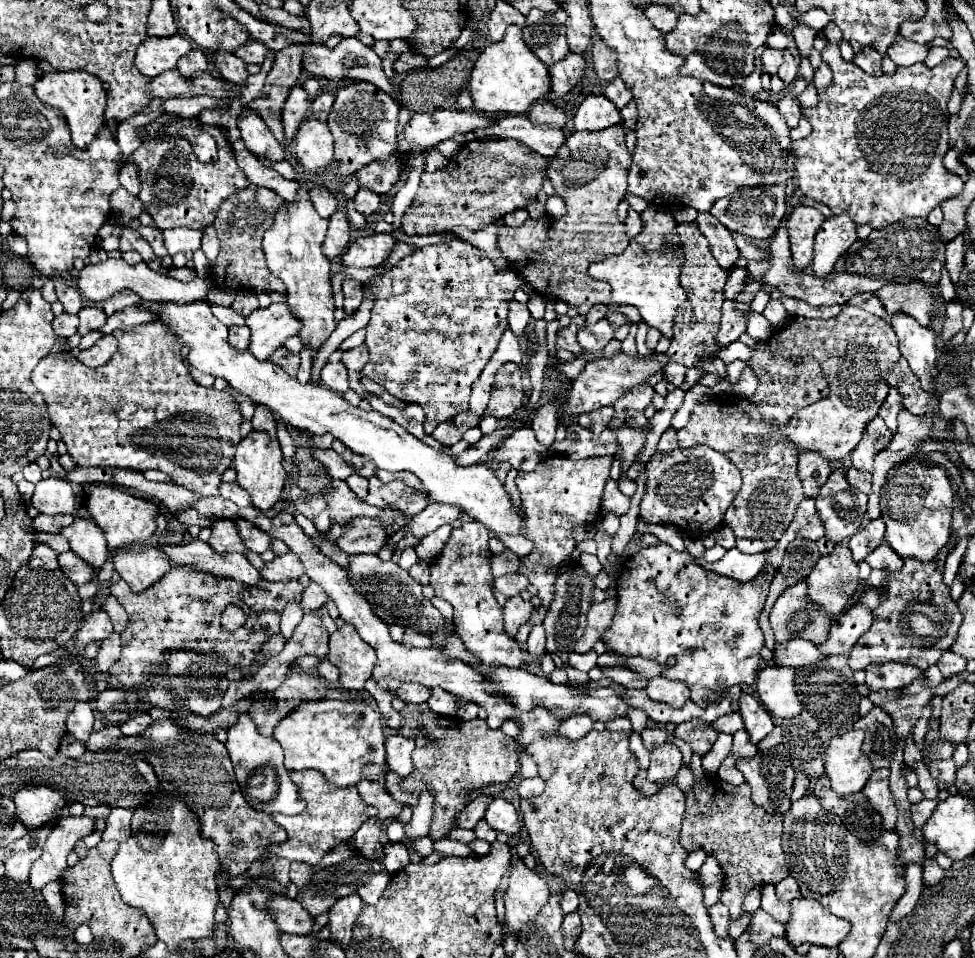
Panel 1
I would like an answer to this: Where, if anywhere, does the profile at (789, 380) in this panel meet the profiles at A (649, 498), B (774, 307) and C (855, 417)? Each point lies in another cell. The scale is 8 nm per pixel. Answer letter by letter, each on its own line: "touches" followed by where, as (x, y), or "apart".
A: touches (725, 457)
B: apart
C: touches (807, 404)

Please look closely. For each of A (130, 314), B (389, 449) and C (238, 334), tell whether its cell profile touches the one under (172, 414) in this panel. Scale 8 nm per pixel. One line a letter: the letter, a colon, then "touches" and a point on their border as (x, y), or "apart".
A: touches (133, 327)
B: touches (170, 330)
C: apart

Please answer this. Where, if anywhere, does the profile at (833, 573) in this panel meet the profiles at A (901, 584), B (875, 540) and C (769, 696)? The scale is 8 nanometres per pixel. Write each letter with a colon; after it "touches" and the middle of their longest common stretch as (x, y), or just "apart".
A: apart
B: touches (852, 555)
C: apart

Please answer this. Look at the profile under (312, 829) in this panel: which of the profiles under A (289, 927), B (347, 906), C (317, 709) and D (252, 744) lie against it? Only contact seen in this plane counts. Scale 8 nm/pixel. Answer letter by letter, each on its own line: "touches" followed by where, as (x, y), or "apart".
A: apart
B: apart
C: touches (324, 777)
D: touches (300, 796)

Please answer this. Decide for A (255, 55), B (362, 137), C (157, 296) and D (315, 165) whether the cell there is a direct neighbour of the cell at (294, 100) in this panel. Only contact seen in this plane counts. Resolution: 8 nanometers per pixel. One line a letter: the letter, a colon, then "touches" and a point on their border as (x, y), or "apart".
A: apart
B: apart
C: apart
D: touches (299, 127)

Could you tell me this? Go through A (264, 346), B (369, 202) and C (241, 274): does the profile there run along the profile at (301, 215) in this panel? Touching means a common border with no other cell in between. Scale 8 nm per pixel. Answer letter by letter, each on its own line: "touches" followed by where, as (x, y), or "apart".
A: touches (295, 316)
B: apart
C: touches (264, 253)

